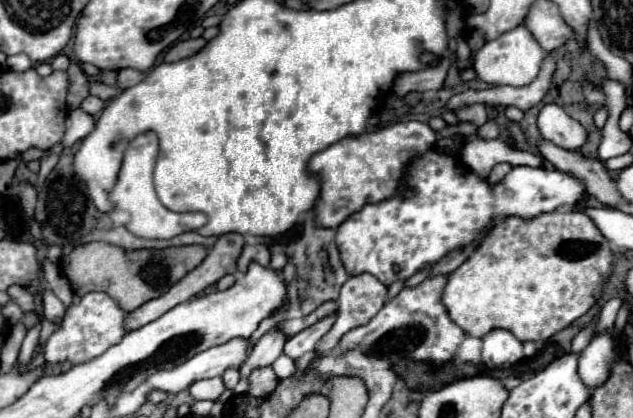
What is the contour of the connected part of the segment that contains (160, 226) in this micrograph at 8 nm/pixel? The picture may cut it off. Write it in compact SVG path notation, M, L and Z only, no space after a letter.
M142 133L138 135L130 147L124 153L124 163L118 175L118 183L114 185L110 199L114 203L114 213L124 213L126 215L126 229L138 237L146 239L170 239L186 231L200 229L206 225L206 215L204 213L174 213L166 209L160 199L156 197L154 183L152 183L152 173L158 157L158 137L154 133Z

